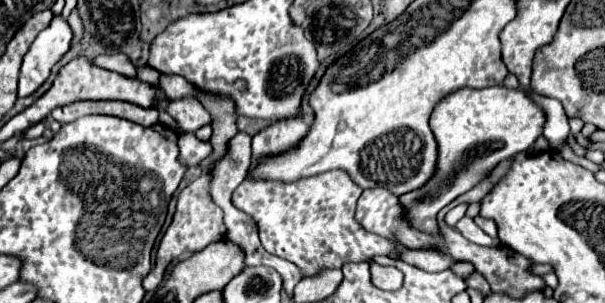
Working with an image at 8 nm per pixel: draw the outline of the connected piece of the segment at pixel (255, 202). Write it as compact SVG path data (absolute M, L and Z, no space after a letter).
M342 170L322 172L294 182L258 180L248 174L234 190L232 202L256 220L262 246L268 252L294 262L300 268L302 278L310 278L322 270L342 268L346 262L370 260L372 256L400 258L402 252L396 244L366 232L354 220L356 200L360 194L362 188L358 188L358 184L354 184Z

